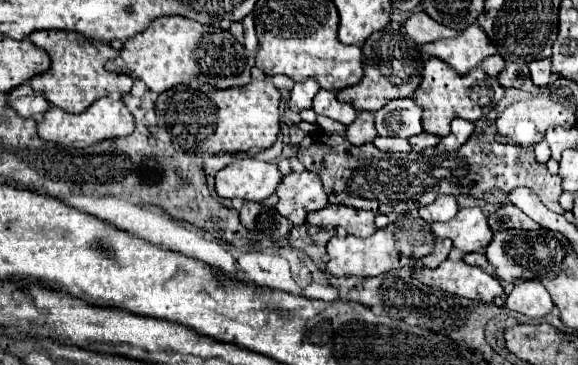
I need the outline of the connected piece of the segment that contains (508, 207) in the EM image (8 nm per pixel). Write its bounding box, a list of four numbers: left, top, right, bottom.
[488,204,540,232]

